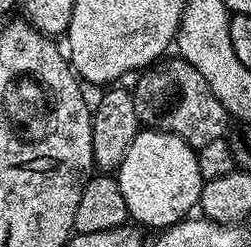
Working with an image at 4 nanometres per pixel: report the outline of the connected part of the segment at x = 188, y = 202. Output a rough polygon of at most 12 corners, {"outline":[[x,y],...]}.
{"outline":[[142,130],[116,169],[129,219],[171,228],[198,208],[198,154]]}

